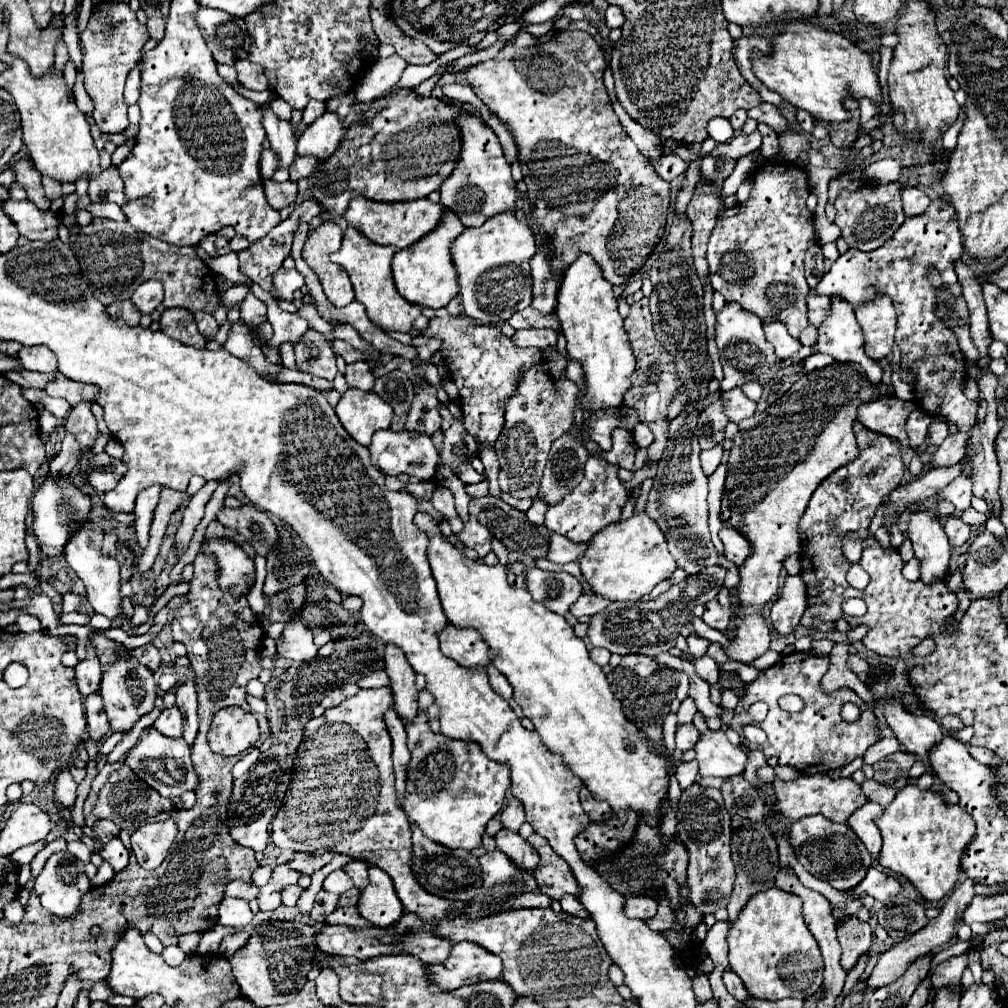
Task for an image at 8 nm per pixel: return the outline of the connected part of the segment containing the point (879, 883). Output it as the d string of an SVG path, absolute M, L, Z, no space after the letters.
M871 867L867 871L867 877L861 881L861 885L857 885L853 891L859 895L859 893L867 893L871 895L873 899L879 899L879 901L889 901L891 897L899 895L901 893L901 883L893 877L893 875L887 875L887 873L881 873L879 869Z

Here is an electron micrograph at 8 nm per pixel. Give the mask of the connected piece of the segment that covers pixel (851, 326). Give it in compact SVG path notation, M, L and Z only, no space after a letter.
M831 299L831 311L819 327L819 353L831 355L835 361L859 363L871 383L879 383L883 369L863 351L861 327L855 319L853 307L845 299Z

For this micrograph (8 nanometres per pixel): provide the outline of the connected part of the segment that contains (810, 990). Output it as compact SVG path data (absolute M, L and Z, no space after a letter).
M777 887L759 891L745 903L727 933L729 969L741 977L751 997L779 1001L785 997L807 999L821 989L823 959L801 915L801 899Z

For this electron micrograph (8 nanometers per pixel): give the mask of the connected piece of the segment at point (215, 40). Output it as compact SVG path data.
M199 7L195 21L217 63L235 65L237 59L245 59L249 55L251 39L241 17L209 7Z

